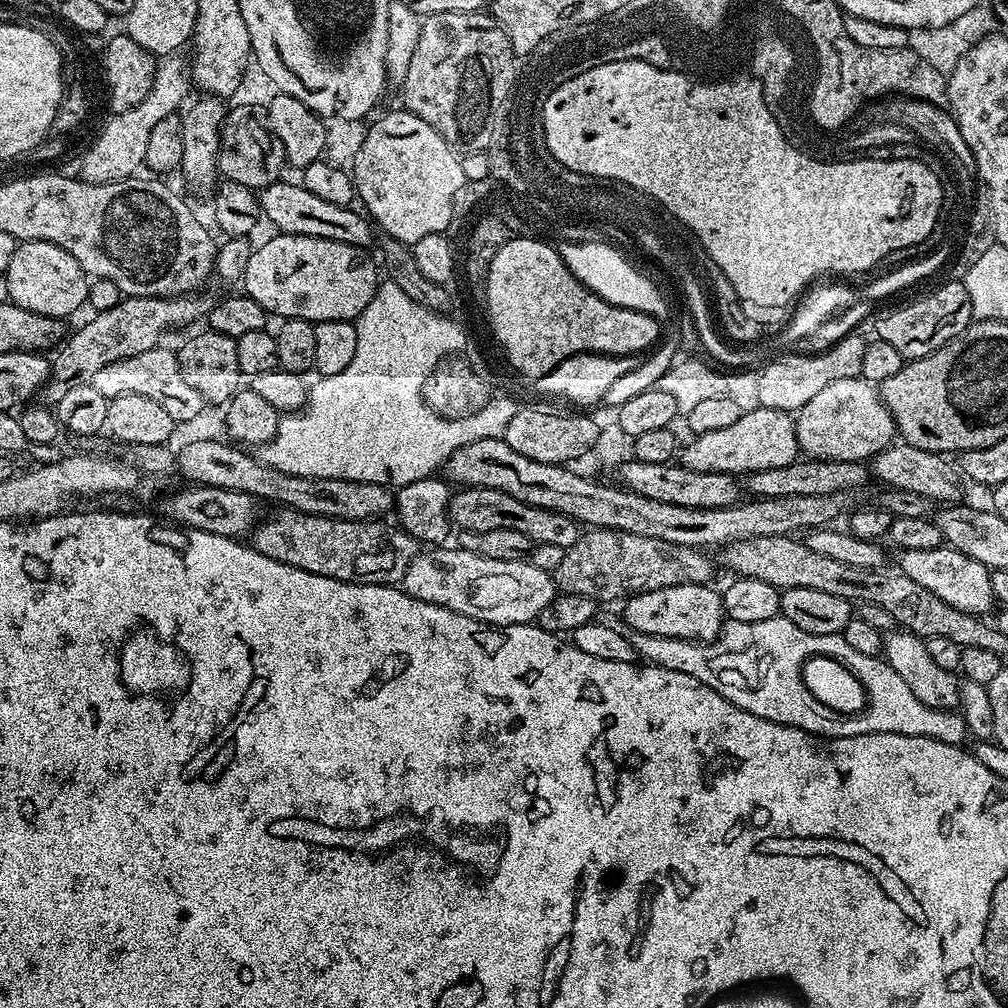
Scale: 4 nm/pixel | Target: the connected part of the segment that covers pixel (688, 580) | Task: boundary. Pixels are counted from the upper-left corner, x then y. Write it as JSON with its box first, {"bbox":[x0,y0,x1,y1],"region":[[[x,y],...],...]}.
{"bbox":[554,528,712,602],"region":[[[594,528],[585,531],[574,546],[566,549],[554,579],[560,592],[586,594],[586,598],[597,602],[620,602],[629,596],[662,590],[666,586],[711,585],[712,560],[705,551],[678,542],[662,542],[662,538],[642,538],[642,534]]]}

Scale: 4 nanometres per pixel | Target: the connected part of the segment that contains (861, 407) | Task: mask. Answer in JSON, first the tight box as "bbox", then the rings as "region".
{"bbox":[794,376,897,462],"region":[[[860,376],[830,382],[795,413],[794,419],[800,451],[813,460],[864,462],[893,443],[897,435],[896,422],[880,401],[879,391]]]}

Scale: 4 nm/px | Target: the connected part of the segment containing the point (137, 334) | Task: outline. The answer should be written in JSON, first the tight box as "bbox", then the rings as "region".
{"bbox":[38,294,213,406],"region":[[[189,294],[186,296],[129,296],[105,312],[96,312],[93,320],[88,320],[76,333],[69,335],[55,349],[51,357],[52,374],[38,393],[41,405],[54,406],[62,402],[66,390],[79,384],[92,381],[94,374],[102,370],[102,366],[110,366],[110,362],[118,362],[122,358],[134,358],[134,354],[142,354],[146,350],[157,347],[160,340],[171,328],[184,328],[195,320],[203,321],[212,309],[213,297]]]}

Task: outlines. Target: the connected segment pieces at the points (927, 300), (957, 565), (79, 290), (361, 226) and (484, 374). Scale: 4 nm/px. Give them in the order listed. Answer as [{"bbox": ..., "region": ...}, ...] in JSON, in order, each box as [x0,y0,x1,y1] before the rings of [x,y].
[{"bbox":[874,278,974,361],"region":[[[956,278],[949,281],[949,284],[934,289],[929,296],[924,296],[921,300],[912,298],[899,306],[888,306],[877,311],[874,316],[875,335],[882,342],[890,342],[890,346],[894,346],[894,350],[898,350],[898,354],[902,354],[905,361],[928,356],[934,350],[946,346],[946,342],[962,334],[962,330],[966,330],[974,320],[970,294],[966,294],[963,283]]]},{"bbox":[899,546,996,616],"region":[[[941,546],[934,550],[903,550],[899,553],[899,571],[906,578],[918,582],[925,590],[930,590],[937,598],[942,598],[946,606],[954,606],[954,610],[962,610],[966,614],[984,616],[993,611],[996,604],[994,590],[990,590],[991,573],[988,567],[956,548]]]},{"bbox":[6,240,88,318],"region":[[[26,240],[17,243],[14,258],[6,273],[8,278],[8,299],[13,304],[22,306],[22,310],[30,310],[34,314],[69,318],[88,302],[88,273],[74,262],[62,246],[42,242],[41,240]]]},{"bbox":[259,183,374,249],"region":[[[284,183],[271,184],[259,193],[263,219],[269,220],[276,227],[277,233],[326,238],[334,242],[346,242],[355,248],[367,249],[369,247],[368,243],[372,240],[374,228],[363,211],[355,212],[355,207],[347,204],[326,202],[323,198],[318,198],[318,194],[310,194],[310,190],[306,190],[303,183]]]},{"bbox":[259,278,518,486],"region":[[[384,278],[377,283],[374,298],[370,298],[370,306],[366,306],[366,310],[362,310],[362,314],[357,316],[354,323],[358,330],[358,350],[354,350],[354,359],[350,361],[350,366],[346,366],[346,370],[342,370],[339,374],[330,374],[329,376],[320,376],[317,384],[313,383],[308,389],[308,403],[303,410],[297,410],[281,415],[278,422],[277,434],[268,444],[259,449],[259,459],[269,464],[274,470],[282,470],[289,472],[295,476],[309,476],[310,478],[342,478],[343,480],[353,480],[354,482],[374,482],[385,486],[399,486],[401,484],[409,484],[415,480],[425,480],[427,476],[433,475],[441,466],[450,458],[450,454],[454,454],[454,450],[458,450],[462,446],[466,446],[470,442],[478,442],[479,440],[494,440],[503,437],[506,426],[510,426],[510,418],[514,418],[518,407],[517,401],[514,402],[506,393],[500,389],[500,384],[494,377],[488,373],[488,364],[484,361],[484,356],[478,349],[472,345],[472,340],[468,337],[468,332],[456,320],[451,320],[451,315],[437,312],[435,308],[427,308],[426,306],[418,306],[418,302],[414,302],[414,298],[410,298],[410,294],[405,294],[399,286],[394,286],[394,282]]]}]

